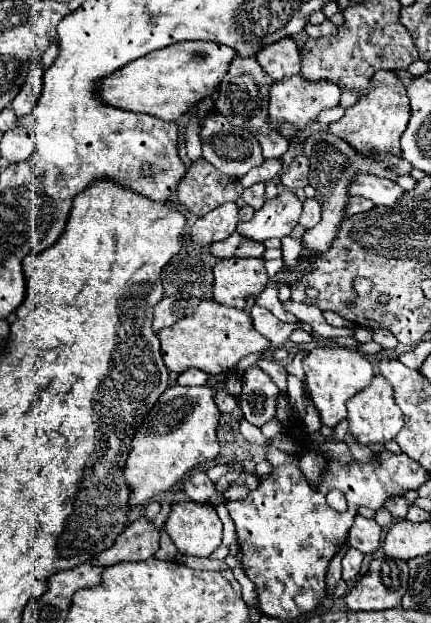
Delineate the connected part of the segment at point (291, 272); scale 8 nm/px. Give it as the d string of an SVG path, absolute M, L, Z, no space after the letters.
M327 127L319 129L319 131L313 131L303 141L303 155L309 157L309 161L311 161L309 185L317 191L315 199L321 203L323 217L321 217L321 221L313 229L307 229L303 233L303 249L301 249L301 255L299 255L297 263L291 265L291 267L283 267L273 277L277 281L277 285L287 283L289 287L293 287L297 281L301 281L301 277L305 277L305 273L309 273L309 269L313 269L313 257L325 253L325 249L329 249L331 243L335 241L337 229L341 229L341 221L345 219L345 209L347 209L347 205L351 201L349 181L353 181L353 177L357 177L357 173L373 173L377 177L387 177L387 179L395 181L401 175L409 175L411 169L413 169L405 161L405 157L401 157L401 155L385 155L385 159L369 159L367 155L361 155L357 149L353 149L341 137L329 133Z

